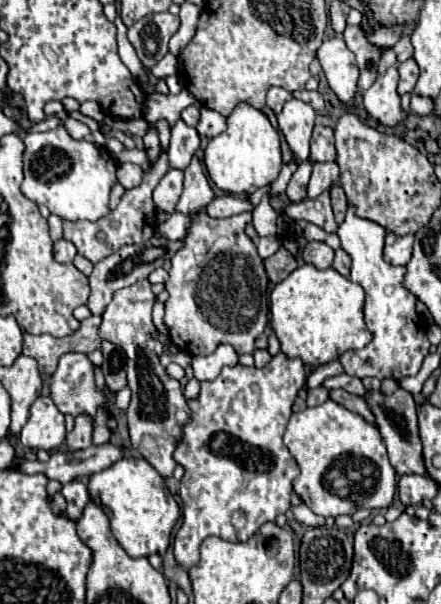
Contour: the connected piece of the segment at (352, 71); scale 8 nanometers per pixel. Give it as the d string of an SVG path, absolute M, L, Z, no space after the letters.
M336 35L322 43L318 49L318 59L322 63L330 89L342 103L348 103L356 93L358 81L358 65L354 53L346 47L344 39Z

